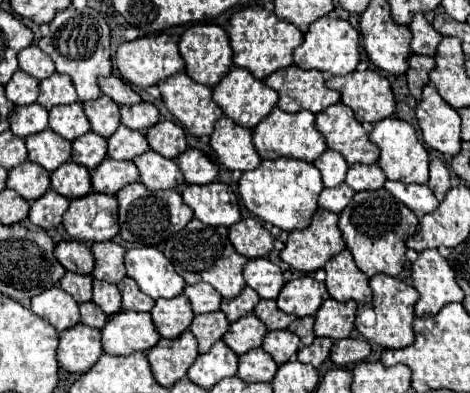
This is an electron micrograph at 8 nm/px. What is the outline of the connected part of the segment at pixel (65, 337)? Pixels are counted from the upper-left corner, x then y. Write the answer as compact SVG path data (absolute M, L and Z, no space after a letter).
M75 324L59 334L57 362L63 370L73 374L87 372L103 354L101 332L85 324Z

